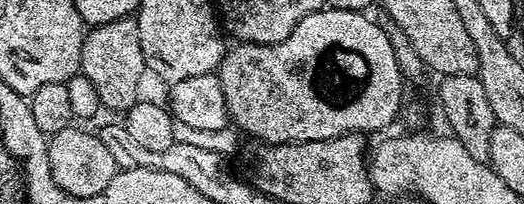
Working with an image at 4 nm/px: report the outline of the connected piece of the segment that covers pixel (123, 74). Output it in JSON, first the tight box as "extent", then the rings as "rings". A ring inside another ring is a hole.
{"extent":[80,17,146,112],"rings":[[[135,17],[110,20],[110,24],[91,27],[84,35],[80,74],[92,85],[96,98],[108,110],[126,112],[141,97],[140,81],[146,75],[142,40],[138,40]]]}

